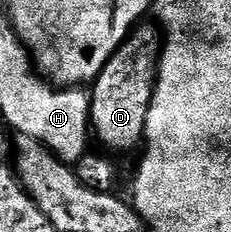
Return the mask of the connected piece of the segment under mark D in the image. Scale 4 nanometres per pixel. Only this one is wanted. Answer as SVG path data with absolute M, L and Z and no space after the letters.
M141 23L107 59L103 71L91 85L89 119L92 132L109 149L125 153L142 144L147 111L157 86L157 63L161 55L163 33L156 24Z

